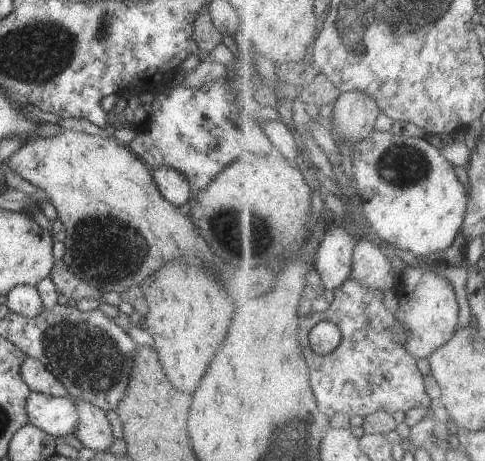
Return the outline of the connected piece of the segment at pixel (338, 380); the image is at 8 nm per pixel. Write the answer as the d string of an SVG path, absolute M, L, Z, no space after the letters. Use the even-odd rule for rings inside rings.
M354 278L335 290L334 302L327 311L311 312L310 315L301 317L302 346L305 357L310 362L313 389L321 409L326 410L330 418L334 418L340 412L344 412L348 417L360 415L363 418L378 411L394 414L402 410L408 414L418 407L430 409L434 406L435 401L426 388L426 376L418 368L418 359L408 350L406 344L398 344L394 339L392 326L396 324L396 319L398 320L397 315L390 312L390 308L384 302L384 291L374 290ZM322 321L335 322L343 330L342 346L329 355L318 354L312 348L311 332Z

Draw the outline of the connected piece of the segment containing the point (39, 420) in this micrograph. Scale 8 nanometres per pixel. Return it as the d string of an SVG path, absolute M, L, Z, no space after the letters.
M31 391L25 407L28 424L60 439L74 434L78 413L70 397L55 397Z

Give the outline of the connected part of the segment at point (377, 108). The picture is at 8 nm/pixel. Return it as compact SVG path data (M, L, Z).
M350 91L341 94L334 109L334 136L337 141L350 138L356 144L371 136L376 120L382 116L381 104L364 91Z

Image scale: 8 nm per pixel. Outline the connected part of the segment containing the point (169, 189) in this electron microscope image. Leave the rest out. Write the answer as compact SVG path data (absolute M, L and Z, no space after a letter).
M161 166L151 171L155 186L161 195L172 204L182 206L192 197L191 188L186 177L175 168Z

